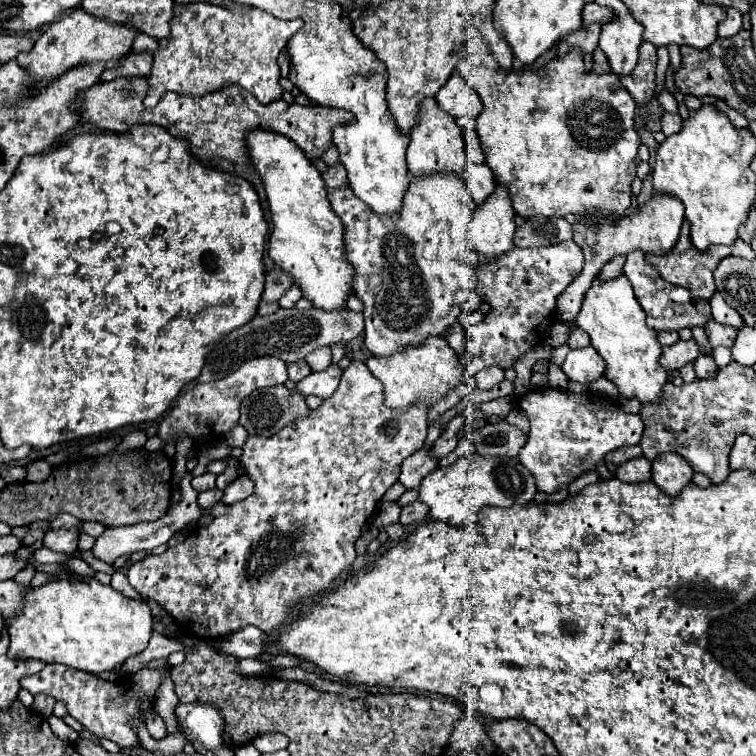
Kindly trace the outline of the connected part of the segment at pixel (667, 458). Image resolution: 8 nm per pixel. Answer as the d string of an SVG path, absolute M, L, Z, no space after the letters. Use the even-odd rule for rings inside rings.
M660 454L652 460L652 482L666 494L676 496L686 484L690 484L694 470L680 454Z

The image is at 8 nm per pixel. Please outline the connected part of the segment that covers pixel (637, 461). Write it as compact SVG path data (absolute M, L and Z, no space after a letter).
M642 456L642 458L632 458L630 462L618 466L616 470L616 478L620 478L622 482L646 482L650 480L650 462Z

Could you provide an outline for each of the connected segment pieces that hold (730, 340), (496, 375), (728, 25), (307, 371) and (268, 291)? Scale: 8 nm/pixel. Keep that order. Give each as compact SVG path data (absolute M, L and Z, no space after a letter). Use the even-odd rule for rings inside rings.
M710 320L704 328L706 328L706 336L708 336L708 342L710 342L712 348L718 348L718 346L726 346L726 348L730 348L730 346L734 344L736 334L738 334L736 328L718 324L718 322L714 322L714 320Z
M490 366L490 368L480 370L474 378L476 378L476 386L482 388L482 390L486 390L486 388L492 388L492 386L496 386L498 382L504 380L504 370L500 370L498 366L494 366L494 368Z
M726 8L726 18L718 26L718 36L720 38L734 36L740 28L742 28L742 14L738 14L738 10L734 10L734 8Z
M304 360L292 362L292 364L288 366L288 376L290 376L292 382L300 382L302 378L306 378L306 376L310 376L310 374L312 374L312 368L310 368Z
M276 270L276 272L268 272L266 274L266 286L264 286L264 296L262 300L268 302L278 302L278 298L284 294L286 288L292 286L292 280L286 272Z

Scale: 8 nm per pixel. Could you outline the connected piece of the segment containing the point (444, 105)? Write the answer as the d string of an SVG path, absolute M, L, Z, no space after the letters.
M458 72L452 74L448 78L448 82L440 88L436 102L438 102L438 108L442 108L444 112L448 112L454 118L478 116L482 110L476 90L466 86L466 82L462 82L462 76Z

